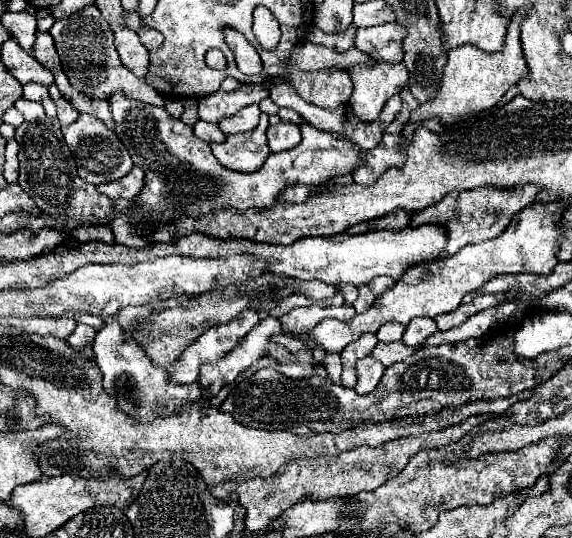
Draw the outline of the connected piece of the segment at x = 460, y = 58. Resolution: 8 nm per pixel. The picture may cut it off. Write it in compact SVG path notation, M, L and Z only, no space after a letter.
M519 17L509 23L505 49L499 53L485 53L475 45L465 45L459 49L451 49L447 53L447 65L443 69L443 77L437 89L437 95L411 111L411 123L419 123L425 119L437 117L441 125L461 123L485 109L497 105L497 101L505 95L505 91L515 85L523 73L527 73L527 65L523 61L523 51L519 45Z

